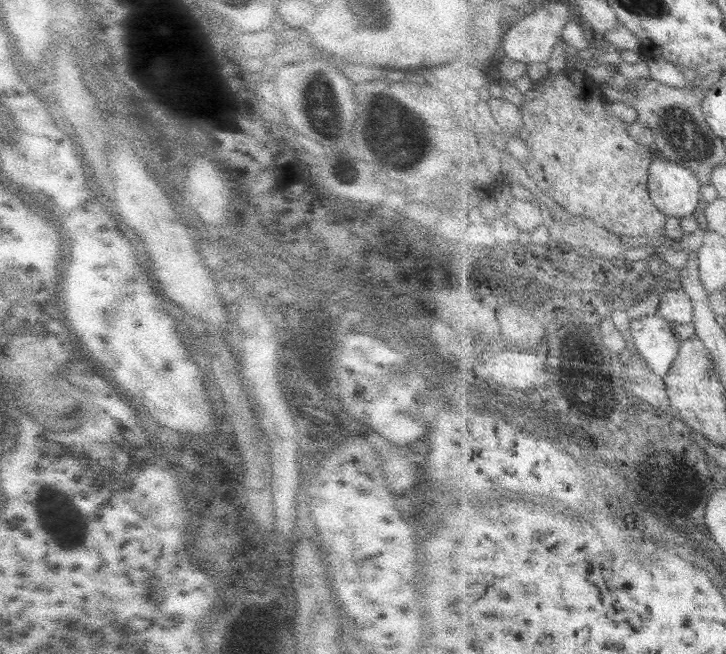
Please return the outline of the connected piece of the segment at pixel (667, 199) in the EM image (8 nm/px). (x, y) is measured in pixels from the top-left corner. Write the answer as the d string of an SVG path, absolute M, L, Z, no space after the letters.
M656 155L651 166L649 187L654 204L666 216L693 217L702 198L700 177L686 163Z

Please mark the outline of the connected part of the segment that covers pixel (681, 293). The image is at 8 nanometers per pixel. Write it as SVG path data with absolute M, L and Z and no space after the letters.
M669 289L663 293L661 300L658 314L672 324L692 325L695 320L695 306L684 289Z

